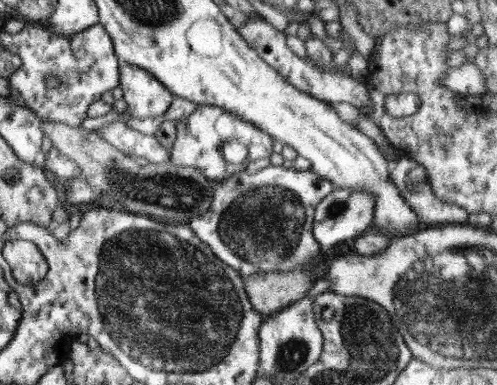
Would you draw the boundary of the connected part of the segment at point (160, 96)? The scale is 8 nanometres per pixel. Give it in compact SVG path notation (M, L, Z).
M121 64L119 86L123 91L124 101L128 104L127 115L130 118L144 119L162 115L169 109L174 97L150 72L132 64Z

